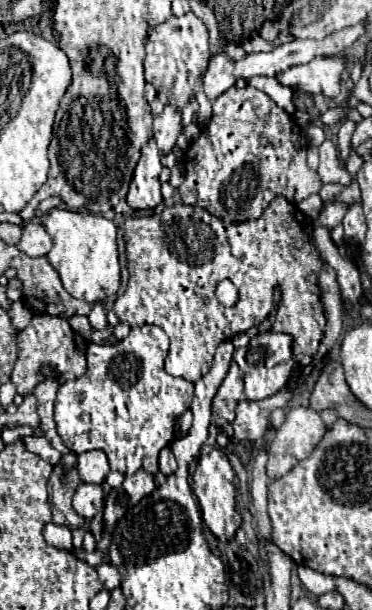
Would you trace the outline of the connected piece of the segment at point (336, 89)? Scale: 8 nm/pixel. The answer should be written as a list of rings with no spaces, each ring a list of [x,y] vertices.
[[[316,56],[308,64],[294,66],[280,72],[276,78],[280,84],[294,90],[304,90],[310,94],[324,94],[326,98],[336,98],[340,94],[342,72],[346,70],[350,56]]]

